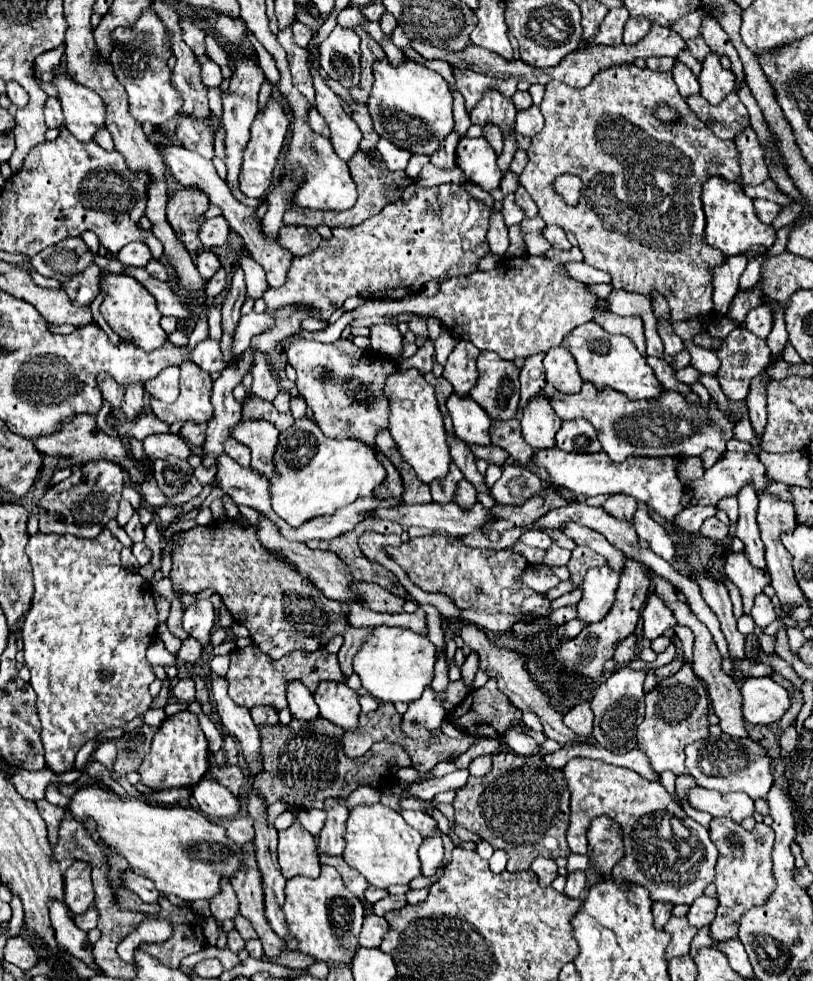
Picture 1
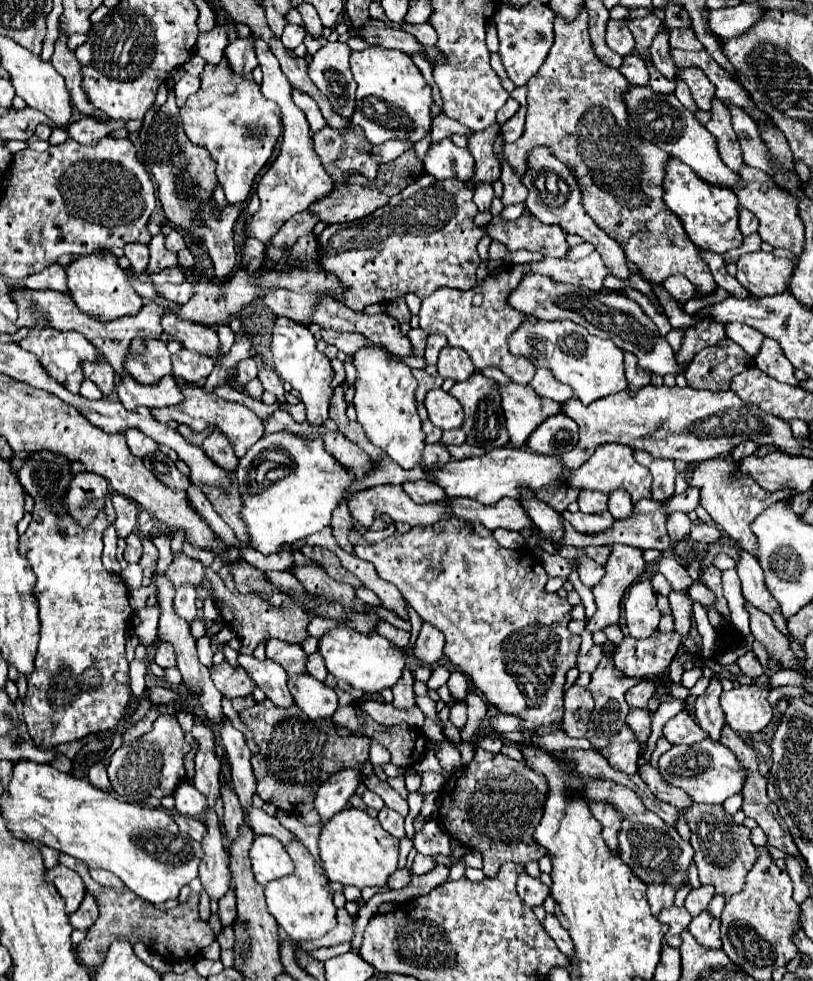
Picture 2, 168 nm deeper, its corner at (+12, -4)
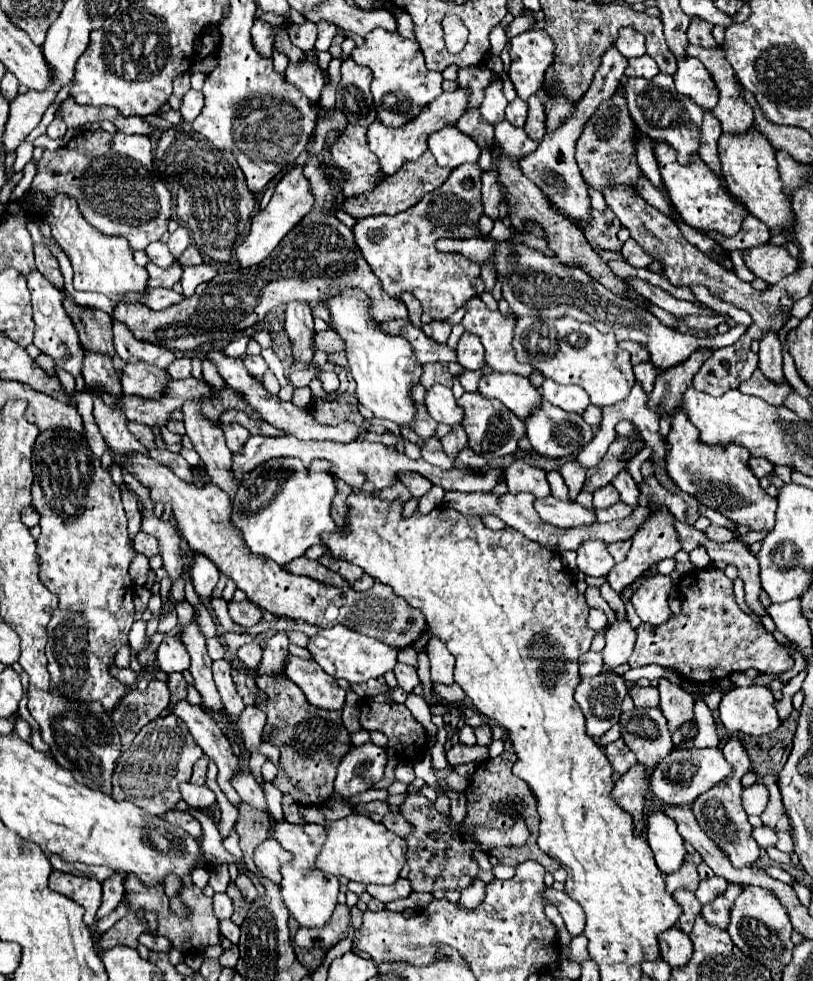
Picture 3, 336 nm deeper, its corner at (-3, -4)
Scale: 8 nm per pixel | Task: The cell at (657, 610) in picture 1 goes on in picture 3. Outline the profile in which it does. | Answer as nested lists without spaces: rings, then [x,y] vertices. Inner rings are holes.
[[[656,574],[648,578],[632,596],[632,604],[642,622],[652,626],[664,624],[672,612],[668,608],[668,594],[672,590],[672,578]]]

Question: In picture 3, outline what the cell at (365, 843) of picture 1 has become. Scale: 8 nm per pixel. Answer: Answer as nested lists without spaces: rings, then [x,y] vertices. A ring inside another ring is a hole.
[[[350,814],[346,818],[328,822],[328,838],[314,862],[314,868],[362,884],[392,884],[398,880],[398,872],[404,864],[406,842],[400,836],[386,830],[384,824],[374,822],[368,816]]]

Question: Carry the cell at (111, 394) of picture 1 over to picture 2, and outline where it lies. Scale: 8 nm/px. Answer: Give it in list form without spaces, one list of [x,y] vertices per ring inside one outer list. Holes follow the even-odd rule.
[[[101,360],[101,362],[83,362],[81,368],[85,372],[85,378],[93,380],[105,396],[109,396],[113,392],[115,372],[113,372],[113,368],[109,368],[109,364],[105,360]]]

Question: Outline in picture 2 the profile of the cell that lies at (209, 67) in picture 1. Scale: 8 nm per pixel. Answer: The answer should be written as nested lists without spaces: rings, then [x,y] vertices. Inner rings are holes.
[[[185,74],[177,84],[175,84],[175,96],[177,96],[177,104],[183,106],[185,100],[189,96],[193,96],[197,90],[201,88],[201,80],[197,76],[191,76],[191,74]]]

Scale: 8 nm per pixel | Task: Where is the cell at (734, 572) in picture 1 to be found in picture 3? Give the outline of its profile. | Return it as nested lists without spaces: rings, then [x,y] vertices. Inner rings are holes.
[[[692,570],[678,580],[676,590],[682,602],[680,614],[670,616],[656,628],[650,624],[640,624],[636,628],[638,640],[632,656],[628,658],[630,668],[658,664],[662,668],[676,670],[688,682],[714,684],[746,668],[780,674],[794,666],[788,648],[776,642],[760,622],[736,604],[732,580],[722,570]]]

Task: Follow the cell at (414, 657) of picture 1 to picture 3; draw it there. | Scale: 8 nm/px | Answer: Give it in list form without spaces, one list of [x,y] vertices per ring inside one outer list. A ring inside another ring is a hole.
[[[334,626],[328,630],[318,630],[316,636],[310,638],[306,644],[306,650],[312,654],[312,658],[322,666],[322,670],[334,678],[348,680],[350,684],[362,684],[370,678],[380,678],[384,672],[394,670],[398,650],[390,648],[374,638],[362,636],[354,630],[348,630],[344,626]]]

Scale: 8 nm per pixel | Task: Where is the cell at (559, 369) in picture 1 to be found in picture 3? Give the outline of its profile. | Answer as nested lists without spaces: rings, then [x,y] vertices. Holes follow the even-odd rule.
[[[544,380],[542,396],[550,404],[554,404],[566,412],[576,412],[580,416],[584,414],[584,410],[590,404],[588,394],[580,386],[564,386],[564,384],[556,384],[554,380]]]

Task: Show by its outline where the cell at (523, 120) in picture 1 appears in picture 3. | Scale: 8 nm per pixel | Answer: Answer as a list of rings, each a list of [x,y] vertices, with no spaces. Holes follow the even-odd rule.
[[[538,96],[528,98],[528,120],[526,120],[524,130],[536,142],[540,142],[546,134],[546,112]]]

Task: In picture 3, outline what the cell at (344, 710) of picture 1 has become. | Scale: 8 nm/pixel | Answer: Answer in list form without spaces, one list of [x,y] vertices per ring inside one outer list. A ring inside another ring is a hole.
[[[290,656],[288,664],[284,666],[284,676],[300,686],[310,704],[324,710],[342,710],[346,692],[332,676],[314,664],[314,660]]]

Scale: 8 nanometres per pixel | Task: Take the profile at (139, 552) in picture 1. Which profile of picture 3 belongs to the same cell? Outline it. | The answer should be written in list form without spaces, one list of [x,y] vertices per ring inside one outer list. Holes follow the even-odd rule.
[[[140,532],[134,538],[134,548],[136,548],[136,552],[142,552],[142,554],[146,554],[150,558],[150,556],[158,554],[158,540],[154,536],[148,536],[146,532]]]

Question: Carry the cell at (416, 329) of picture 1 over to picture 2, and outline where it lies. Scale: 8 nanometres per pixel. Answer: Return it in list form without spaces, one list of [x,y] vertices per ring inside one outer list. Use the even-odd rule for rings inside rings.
[[[403,298],[391,300],[391,302],[387,304],[387,314],[395,316],[395,318],[399,320],[399,328],[401,328],[401,332],[409,332],[409,330],[411,330],[411,326],[409,326],[411,312],[409,312],[409,308],[407,308],[407,304],[405,304]]]

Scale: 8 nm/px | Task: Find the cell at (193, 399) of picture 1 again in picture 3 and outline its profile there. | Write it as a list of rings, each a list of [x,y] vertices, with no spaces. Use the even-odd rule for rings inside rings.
[[[132,362],[126,364],[120,370],[120,384],[122,384],[122,392],[126,396],[142,396],[142,398],[152,398],[158,400],[168,374],[160,368],[152,368],[150,364],[140,362]]]

